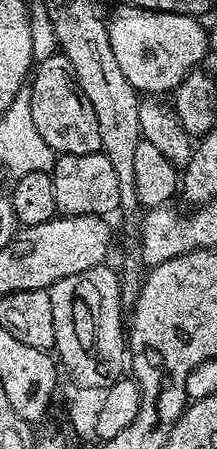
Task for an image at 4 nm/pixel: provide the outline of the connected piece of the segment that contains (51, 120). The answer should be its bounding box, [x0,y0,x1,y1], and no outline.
[29,52,101,155]

